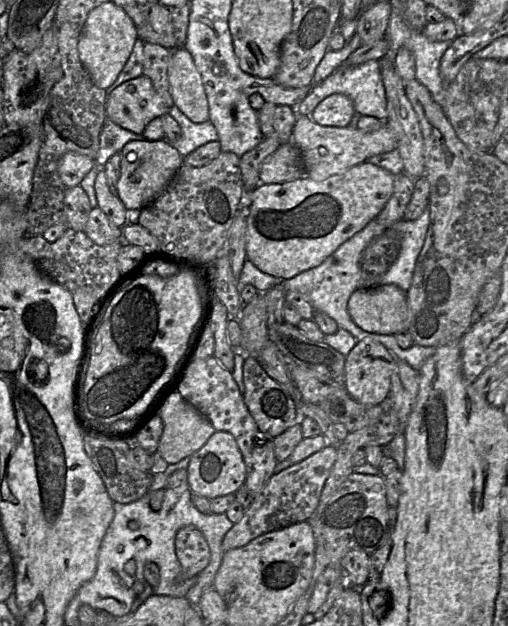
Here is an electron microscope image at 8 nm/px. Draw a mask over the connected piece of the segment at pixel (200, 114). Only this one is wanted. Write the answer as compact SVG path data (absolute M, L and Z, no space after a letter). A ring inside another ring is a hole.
M185 48L171 51L168 81L173 102L194 123L209 118L209 103L202 77L194 59Z

